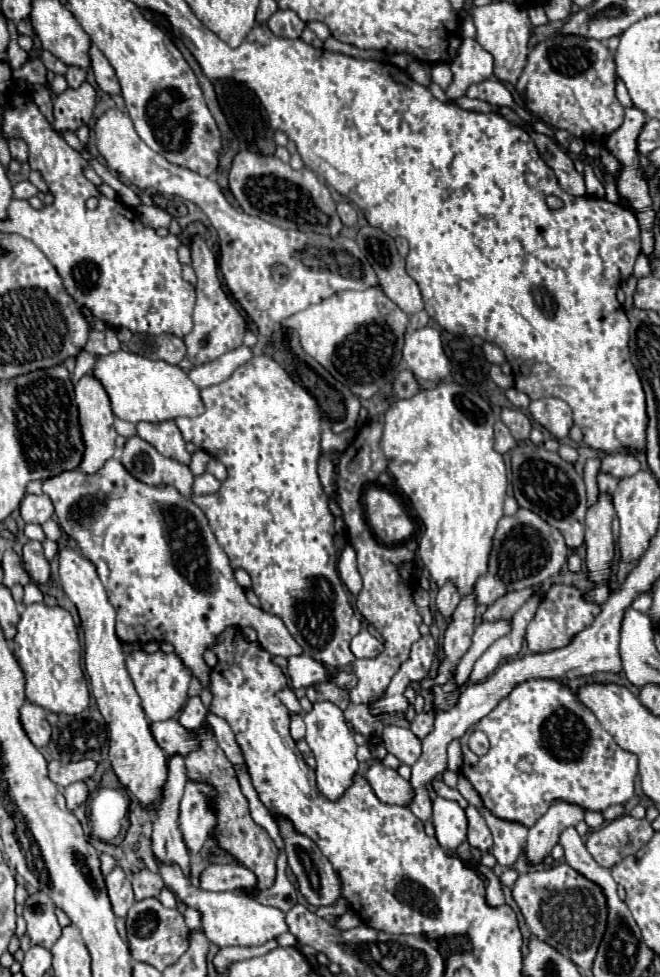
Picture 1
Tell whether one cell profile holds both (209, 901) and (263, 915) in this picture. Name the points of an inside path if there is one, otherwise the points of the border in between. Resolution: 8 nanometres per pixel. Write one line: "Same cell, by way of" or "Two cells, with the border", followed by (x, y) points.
Same cell, by way of (240, 912), (260, 918)

